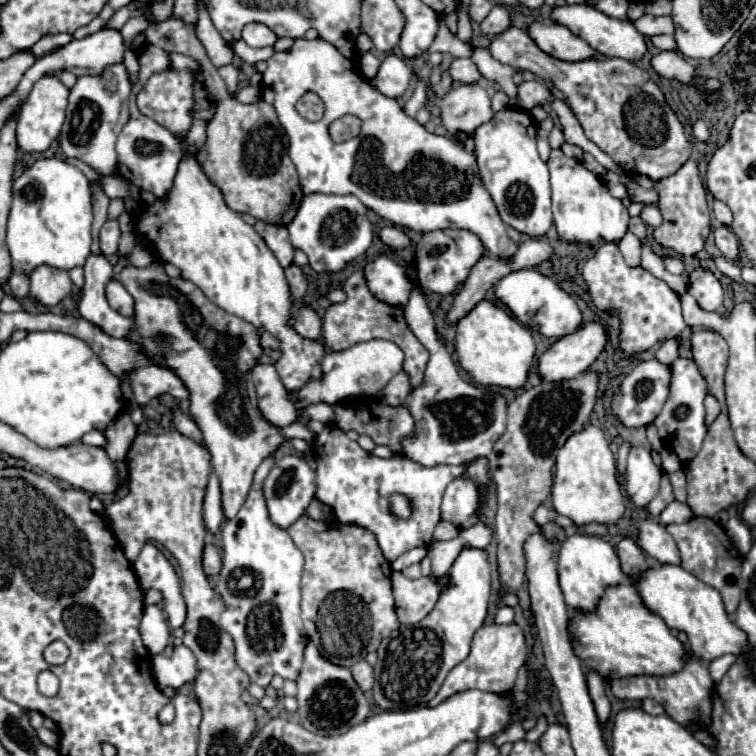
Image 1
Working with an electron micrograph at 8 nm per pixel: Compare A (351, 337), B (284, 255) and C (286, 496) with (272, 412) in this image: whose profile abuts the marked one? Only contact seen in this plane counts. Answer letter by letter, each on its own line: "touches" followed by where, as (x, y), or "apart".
A: apart
B: apart
C: apart

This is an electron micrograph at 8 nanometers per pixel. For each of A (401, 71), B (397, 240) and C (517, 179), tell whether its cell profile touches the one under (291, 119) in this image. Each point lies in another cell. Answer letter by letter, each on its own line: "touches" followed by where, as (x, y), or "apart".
A: touches (382, 93)
B: touches (400, 226)
C: touches (487, 192)

